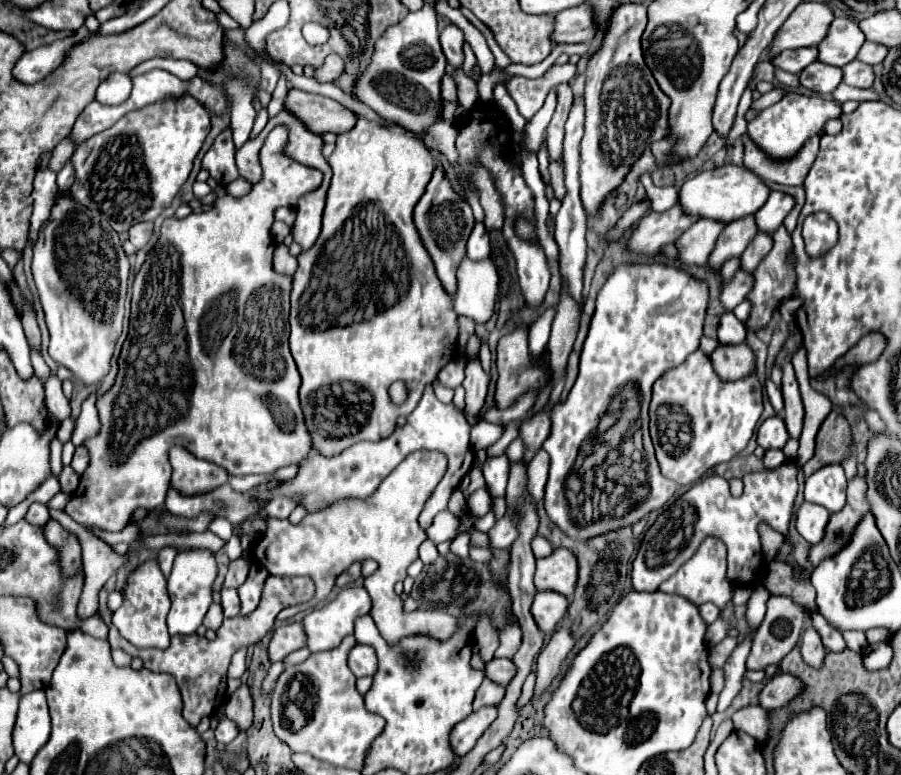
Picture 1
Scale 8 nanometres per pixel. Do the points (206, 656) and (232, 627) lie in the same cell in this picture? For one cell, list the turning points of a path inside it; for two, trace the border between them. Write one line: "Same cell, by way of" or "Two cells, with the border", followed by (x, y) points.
Same cell, by way of (226, 643)

